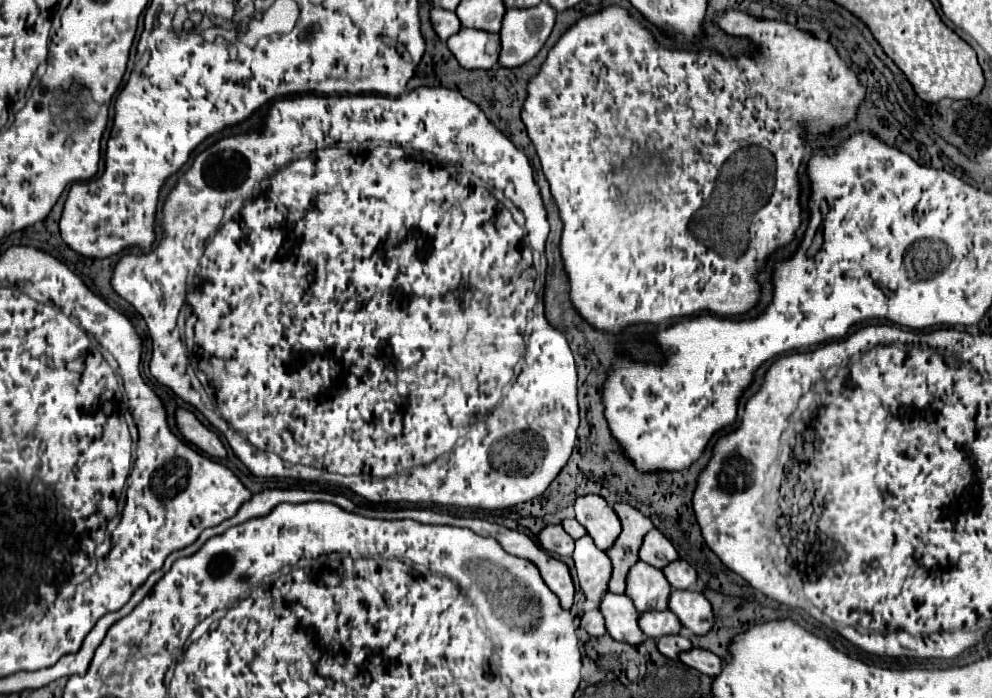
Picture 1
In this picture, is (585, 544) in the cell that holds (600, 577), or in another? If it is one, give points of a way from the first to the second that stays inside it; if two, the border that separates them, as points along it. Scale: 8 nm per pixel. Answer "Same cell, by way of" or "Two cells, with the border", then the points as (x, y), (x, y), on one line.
Same cell, by way of (593, 561)

